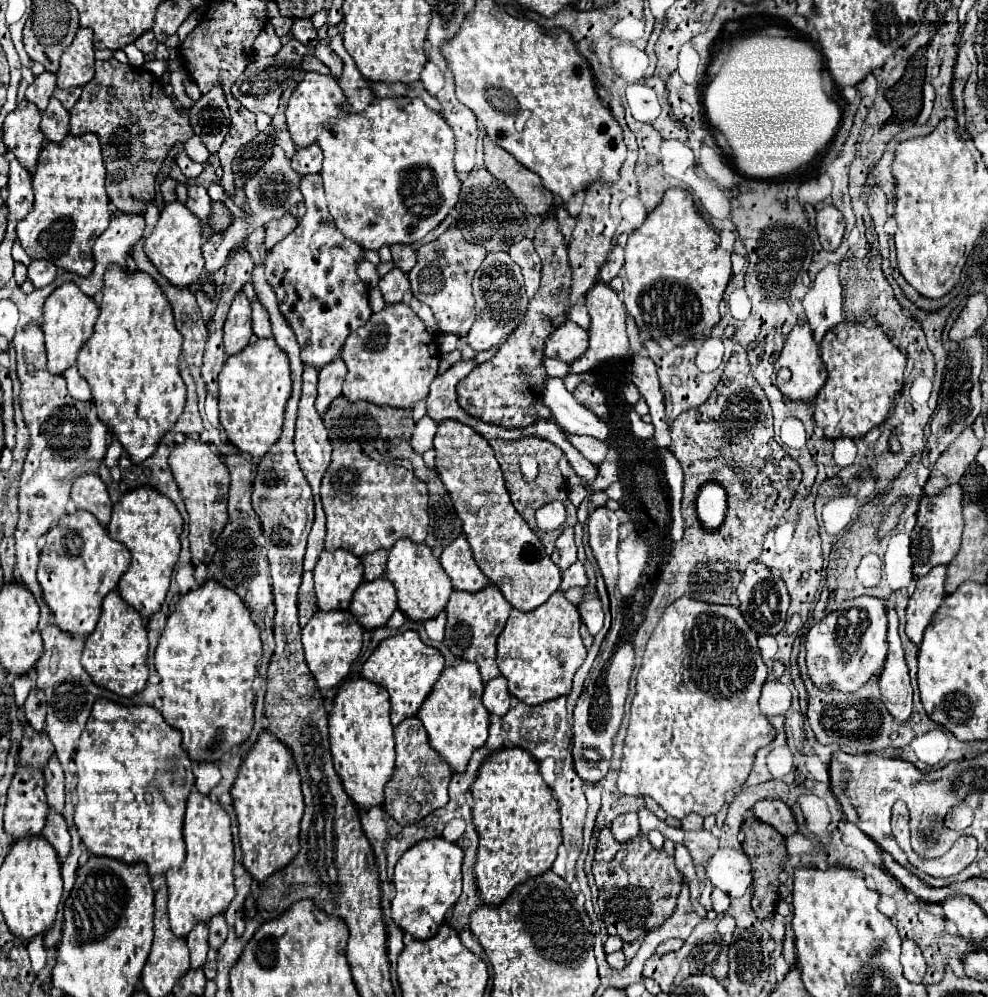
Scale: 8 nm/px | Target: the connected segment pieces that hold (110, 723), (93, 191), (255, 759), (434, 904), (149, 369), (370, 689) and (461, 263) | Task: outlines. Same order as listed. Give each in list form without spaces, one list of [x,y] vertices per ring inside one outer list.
[[[99,698],[99,702],[95,702],[91,718],[79,738],[77,744],[77,752],[75,752],[75,766],[77,766],[77,808],[75,808],[75,824],[79,830],[81,840],[85,842],[85,846],[89,848],[91,854],[95,856],[109,856],[109,858],[117,858],[125,864],[133,864],[133,862],[145,862],[149,868],[149,874],[165,874],[169,868],[179,868],[185,860],[185,842],[183,842],[183,814],[185,814],[185,802],[187,796],[195,784],[195,776],[193,776],[193,762],[191,758],[187,758],[187,754],[183,754],[183,746],[179,746],[179,730],[171,730],[171,726],[167,726],[165,718],[161,716],[161,712],[155,706],[149,704],[139,704],[139,706],[121,706],[117,702]]]
[[[67,134],[63,142],[47,142],[33,174],[35,204],[17,224],[17,238],[31,258],[51,260],[79,276],[93,270],[93,242],[109,226],[111,210],[105,192],[105,166],[95,134]]]
[[[269,730],[259,734],[243,758],[235,784],[231,786],[231,798],[239,822],[243,866],[255,880],[263,882],[269,874],[287,866],[299,852],[299,822],[305,808],[295,758],[291,758],[291,750],[271,736]]]
[[[429,838],[413,844],[395,864],[395,898],[391,900],[393,922],[419,940],[435,936],[437,928],[445,920],[447,910],[461,894],[461,864],[463,850],[453,842]]]
[[[109,266],[103,282],[99,318],[91,338],[79,350],[77,368],[93,390],[99,418],[139,464],[155,452],[161,436],[173,428],[185,408],[187,388],[179,374],[181,334],[167,296],[149,274]]]
[[[359,676],[345,680],[333,700],[329,742],[335,770],[351,800],[367,810],[383,802],[383,786],[395,768],[393,724],[389,722],[389,694],[383,686]]]
[[[457,226],[447,228],[435,242],[425,244],[417,250],[417,264],[407,274],[411,282],[411,292],[417,300],[425,302],[439,324],[443,334],[463,336],[469,332],[475,320],[475,302],[471,294],[471,280],[479,264],[483,262],[487,250],[477,244],[469,244]]]

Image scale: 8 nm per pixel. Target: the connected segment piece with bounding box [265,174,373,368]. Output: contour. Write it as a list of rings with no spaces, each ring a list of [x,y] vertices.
[[[305,174],[299,190],[307,212],[297,228],[267,252],[265,274],[277,294],[285,320],[295,330],[301,346],[301,360],[315,368],[323,368],[339,354],[347,336],[369,322],[373,312],[367,300],[367,286],[355,274],[363,250],[335,228],[327,210],[321,176]]]

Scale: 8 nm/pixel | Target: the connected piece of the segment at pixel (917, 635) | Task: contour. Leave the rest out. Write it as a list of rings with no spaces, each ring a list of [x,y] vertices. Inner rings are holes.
[[[935,566],[927,578],[919,578],[915,592],[907,606],[907,636],[919,644],[923,638],[923,630],[927,628],[933,612],[945,598],[945,578],[947,566]]]

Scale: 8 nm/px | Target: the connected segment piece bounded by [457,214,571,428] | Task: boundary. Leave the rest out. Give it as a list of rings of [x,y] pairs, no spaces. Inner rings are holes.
[[[549,214],[549,218],[537,228],[535,232],[535,250],[541,258],[541,286],[535,298],[529,302],[527,314],[517,330],[503,342],[501,350],[495,354],[493,360],[479,364],[467,378],[463,378],[457,386],[459,406],[491,424],[499,424],[505,428],[523,428],[539,418],[551,418],[551,412],[541,402],[541,384],[545,378],[543,368],[543,344],[549,334],[561,326],[567,316],[565,310],[569,308],[569,286],[571,286],[571,268],[567,260],[567,246],[563,242],[563,234],[559,232],[557,222]]]

